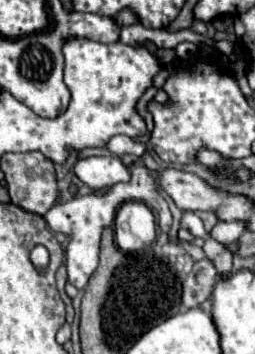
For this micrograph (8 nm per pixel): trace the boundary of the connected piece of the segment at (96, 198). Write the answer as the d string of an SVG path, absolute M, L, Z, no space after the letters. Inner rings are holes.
M116 183L106 195L90 195L90 197L72 197L66 203L54 205L46 215L46 223L52 231L68 235L66 245L66 267L68 267L68 283L72 283L76 289L84 289L92 273L99 264L101 234L104 227L110 227L114 223L116 209L130 201L140 199L138 197L138 183ZM122 189L122 191L120 191Z

